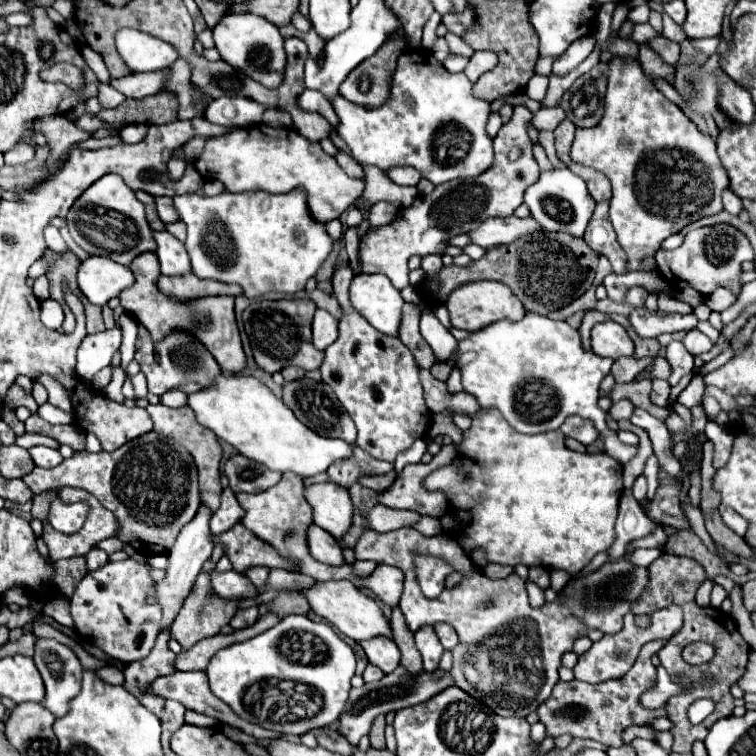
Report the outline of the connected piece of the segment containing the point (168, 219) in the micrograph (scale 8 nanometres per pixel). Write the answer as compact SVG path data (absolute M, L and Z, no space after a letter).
M156 197L156 209L158 209L158 215L160 215L160 219L162 219L164 223L174 223L174 221L176 221L172 198Z

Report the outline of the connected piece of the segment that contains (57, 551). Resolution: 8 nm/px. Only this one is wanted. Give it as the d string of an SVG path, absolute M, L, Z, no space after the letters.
M64 487L60 491L60 499L64 499L66 503L86 501L90 505L90 515L88 515L84 527L74 535L64 535L64 533L58 533L58 531L50 529L48 523L44 525L42 539L48 545L52 561L86 555L98 541L112 537L114 531L118 529L118 521L114 519L114 515L110 515L110 511L106 511L98 503L98 499L94 499L90 493L86 493L82 489Z

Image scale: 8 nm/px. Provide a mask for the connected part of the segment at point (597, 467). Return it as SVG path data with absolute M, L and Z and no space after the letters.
M480 409L478 415L474 415L472 419L472 427L468 431L462 433L462 443L456 445L456 459L446 465L440 467L436 471L432 471L422 485L426 487L426 491L442 491L448 499L448 511L454 515L454 519L458 521L458 527L454 529L456 541L460 543L460 547L464 549L464 553L470 557L476 549L482 549L486 553L488 563L500 563L500 565L526 565L526 567L544 567L544 569L564 569L570 575L580 573L596 553L602 553L606 549L610 549L610 545L616 541L616 517L618 517L618 501L622 497L624 485L622 485L622 465L616 459L610 459L610 455L606 453L578 453L572 451L568 447L564 447L564 435L562 431L550 431L550 433L542 433L542 435L522 435L518 431L514 431L514 427L510 427L506 423L506 419L502 419L498 409Z

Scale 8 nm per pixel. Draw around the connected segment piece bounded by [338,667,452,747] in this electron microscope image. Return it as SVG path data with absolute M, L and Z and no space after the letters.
M398 667L396 671L392 671L392 675L384 675L380 681L376 683L364 683L360 689L352 687L348 701L344 705L344 711L338 719L338 733L346 737L346 741L352 747L358 747L358 741L362 735L370 733L372 721L380 715L380 713L390 713L390 711L400 711L404 707L428 701L430 697L434 697L438 691L442 691L442 687L450 687L452 679L450 673L442 673L440 669L434 673L426 673L422 671L420 675L410 675L404 667Z

